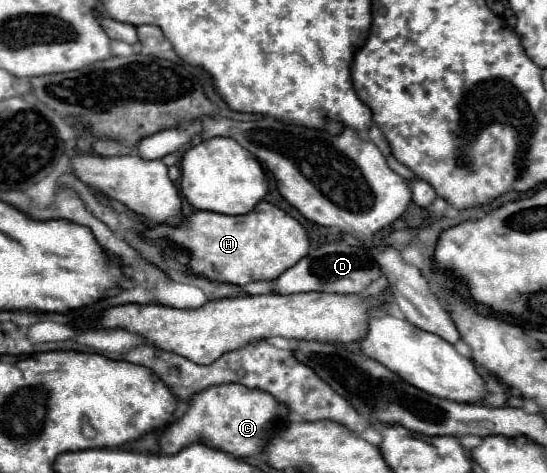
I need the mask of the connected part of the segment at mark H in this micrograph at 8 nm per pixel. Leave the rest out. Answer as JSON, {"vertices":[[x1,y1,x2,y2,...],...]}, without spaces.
{"vertices":[[265,200,259,202,253,212,243,216,195,212,191,218,187,218,187,228,167,228,167,224,159,224,145,234,147,240,155,240,159,236,171,240,173,244,179,244,179,248,191,248,191,272,209,280,229,282,237,286,279,278,287,268,307,256,311,248,307,230,285,210]]}

